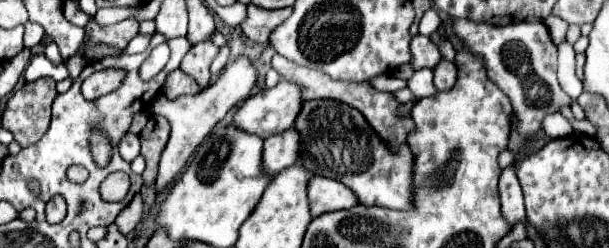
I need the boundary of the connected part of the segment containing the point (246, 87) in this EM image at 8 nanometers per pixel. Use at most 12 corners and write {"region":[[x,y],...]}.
{"region":[[245,55],[227,63],[199,95],[153,111],[171,137],[161,155],[155,193],[179,177],[197,145],[249,97],[257,69]]}

